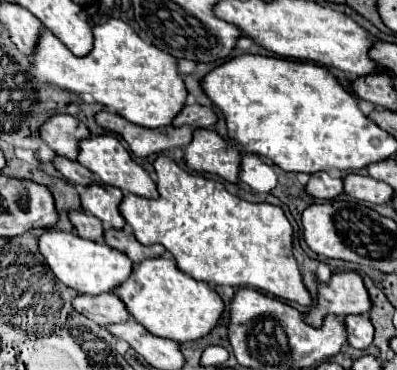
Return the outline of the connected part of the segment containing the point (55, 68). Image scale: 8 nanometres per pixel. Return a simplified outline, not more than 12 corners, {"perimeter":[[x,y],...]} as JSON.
{"perimeter":[[123,20],[89,24],[89,56],[41,28],[33,78],[169,126],[185,106],[175,58]]}

